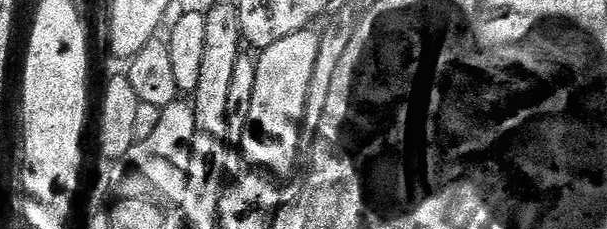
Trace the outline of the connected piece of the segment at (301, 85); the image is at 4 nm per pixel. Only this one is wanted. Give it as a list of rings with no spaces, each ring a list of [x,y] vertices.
[[[310,28],[283,36],[279,44],[271,44],[271,48],[256,55],[255,92],[251,92],[251,112],[239,143],[239,153],[248,165],[249,162],[253,165],[250,167],[264,168],[278,179],[287,177],[296,168],[297,150],[302,149],[301,127],[308,85],[322,39],[322,35],[315,31]]]

